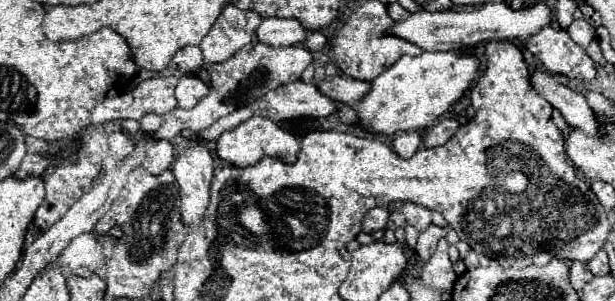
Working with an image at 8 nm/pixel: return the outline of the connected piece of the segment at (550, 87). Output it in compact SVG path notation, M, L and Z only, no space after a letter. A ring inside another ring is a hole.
M533 71L529 81L531 81L531 87L537 89L551 103L551 107L561 111L561 115L565 117L565 121L571 127L581 129L587 135L597 135L599 121L595 119L593 111L589 109L585 95L571 91L569 87L561 85L555 77L543 71Z

